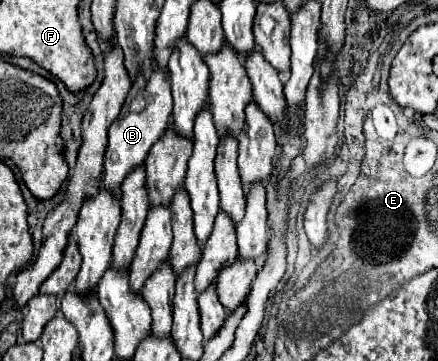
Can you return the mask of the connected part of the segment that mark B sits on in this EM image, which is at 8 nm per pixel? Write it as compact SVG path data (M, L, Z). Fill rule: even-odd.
M156 68L148 80L144 76L138 76L128 92L120 116L112 122L108 130L108 148L104 154L104 190L108 190L114 196L120 196L120 186L124 178L146 162L150 148L164 136L170 116L172 116L170 82L166 76L162 76L162 70Z

